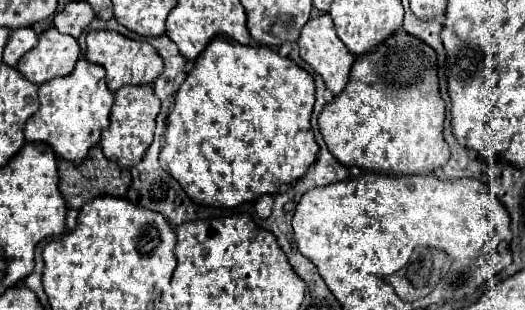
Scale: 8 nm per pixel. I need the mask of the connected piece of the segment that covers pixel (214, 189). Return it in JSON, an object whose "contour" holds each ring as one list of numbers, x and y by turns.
{"contour":[[216,37,198,55,198,59,194,61,194,69,188,73,186,81,182,83,182,87,176,93,174,109,168,115,168,127,166,127,166,133,164,133,164,147,162,147,162,153,160,153,160,165,166,173,170,173,180,183,180,187,186,191,186,195,198,205,236,207,236,205,242,205,242,203,248,203,248,201,256,201,262,195,274,195,280,189,280,185,290,185,290,183,296,183,300,177,304,177,308,167,318,157,318,143,314,141,314,133,312,133,312,127,310,127,312,107,314,107,314,79,308,71,300,69,292,59,280,57,274,49,240,45,240,43,230,41,228,37]]}

